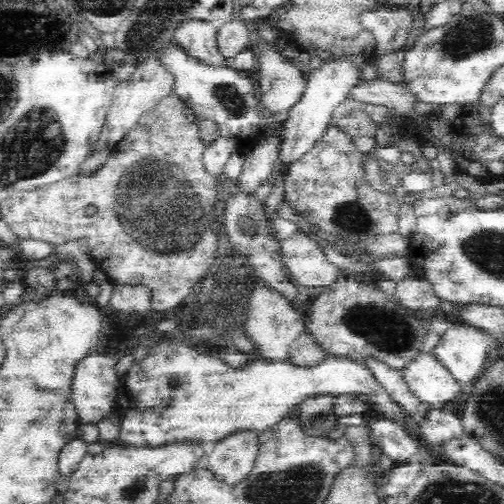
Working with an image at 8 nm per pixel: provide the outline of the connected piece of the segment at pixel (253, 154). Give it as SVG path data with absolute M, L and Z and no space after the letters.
M282 126L278 130L278 135L272 139L266 139L264 143L260 143L244 156L242 170L236 179L236 193L252 194L270 176L278 156L281 130Z

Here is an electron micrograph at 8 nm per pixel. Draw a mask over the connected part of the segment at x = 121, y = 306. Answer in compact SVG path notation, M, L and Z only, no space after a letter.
M108 283L112 294L112 307L116 312L132 314L148 312L152 306L152 289L146 285L116 285Z

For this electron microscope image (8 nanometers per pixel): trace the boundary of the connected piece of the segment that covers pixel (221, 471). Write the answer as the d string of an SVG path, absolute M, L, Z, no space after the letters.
M236 428L213 443L200 466L213 472L218 480L236 484L254 468L259 434L256 428Z

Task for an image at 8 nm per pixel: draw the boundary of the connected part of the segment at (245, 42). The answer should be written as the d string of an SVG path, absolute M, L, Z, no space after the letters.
M230 19L217 32L220 53L232 61L238 54L250 50L250 28L240 19Z

